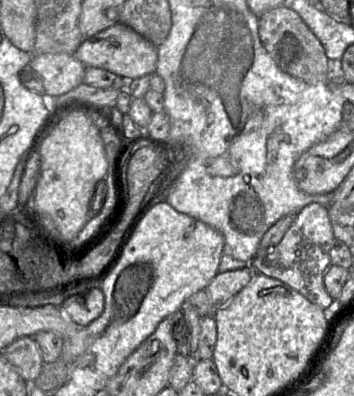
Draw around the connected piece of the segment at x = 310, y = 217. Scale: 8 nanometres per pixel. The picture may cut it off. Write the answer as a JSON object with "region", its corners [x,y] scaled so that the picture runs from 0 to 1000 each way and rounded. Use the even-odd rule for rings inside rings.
{"region":[[[884,510],[839,540],[797,606],[774,624],[726,634],[706,669],[720,689],[802,712],[879,765],[918,780],[944,758],[915,722],[915,694],[935,669],[932,631],[944,609],[927,520]]]}

